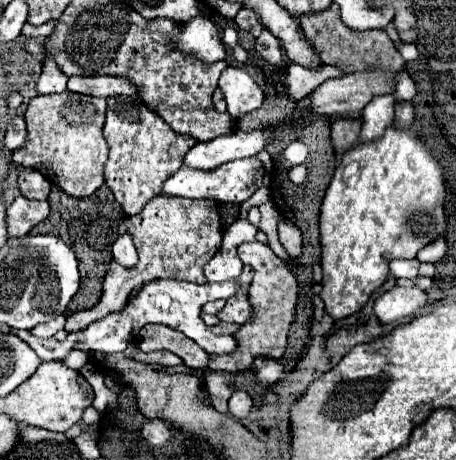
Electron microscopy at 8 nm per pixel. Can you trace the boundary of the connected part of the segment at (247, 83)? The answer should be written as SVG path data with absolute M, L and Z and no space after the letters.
M227 66L221 72L219 88L225 94L227 100L227 112L233 118L239 118L241 114L247 114L251 110L257 110L263 104L263 90L257 86L257 82L241 68Z

